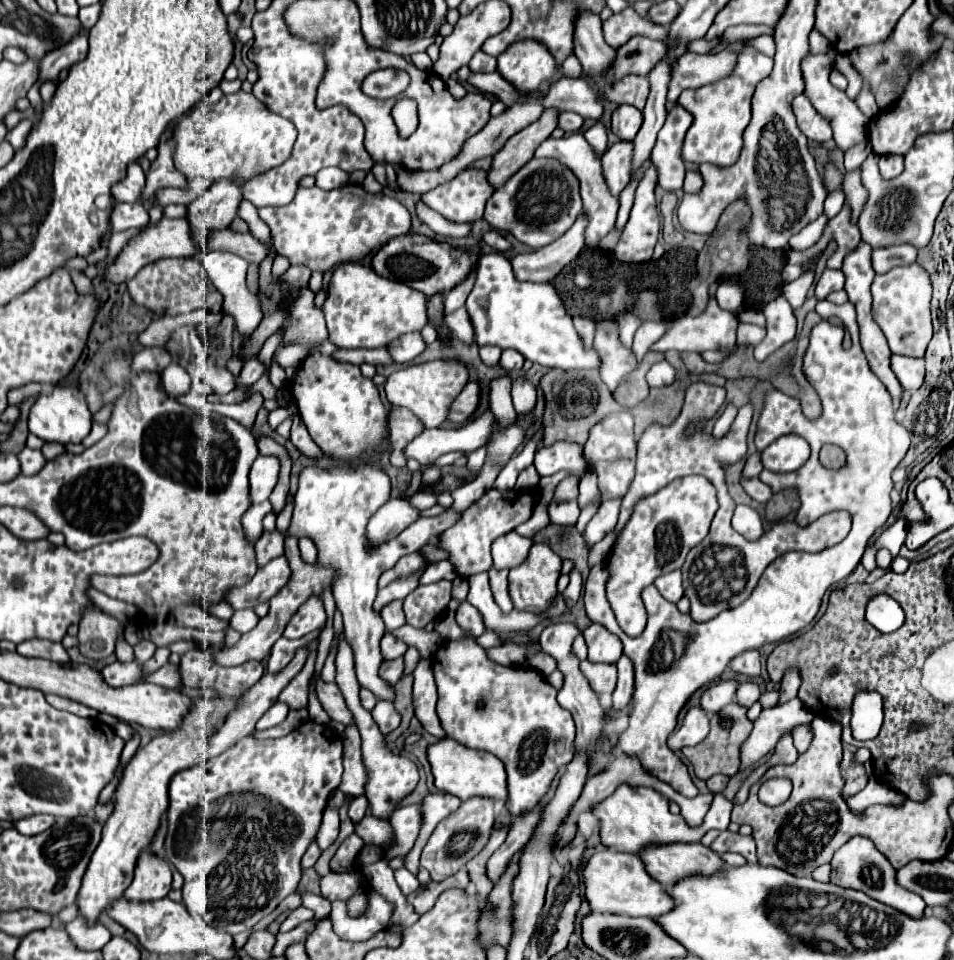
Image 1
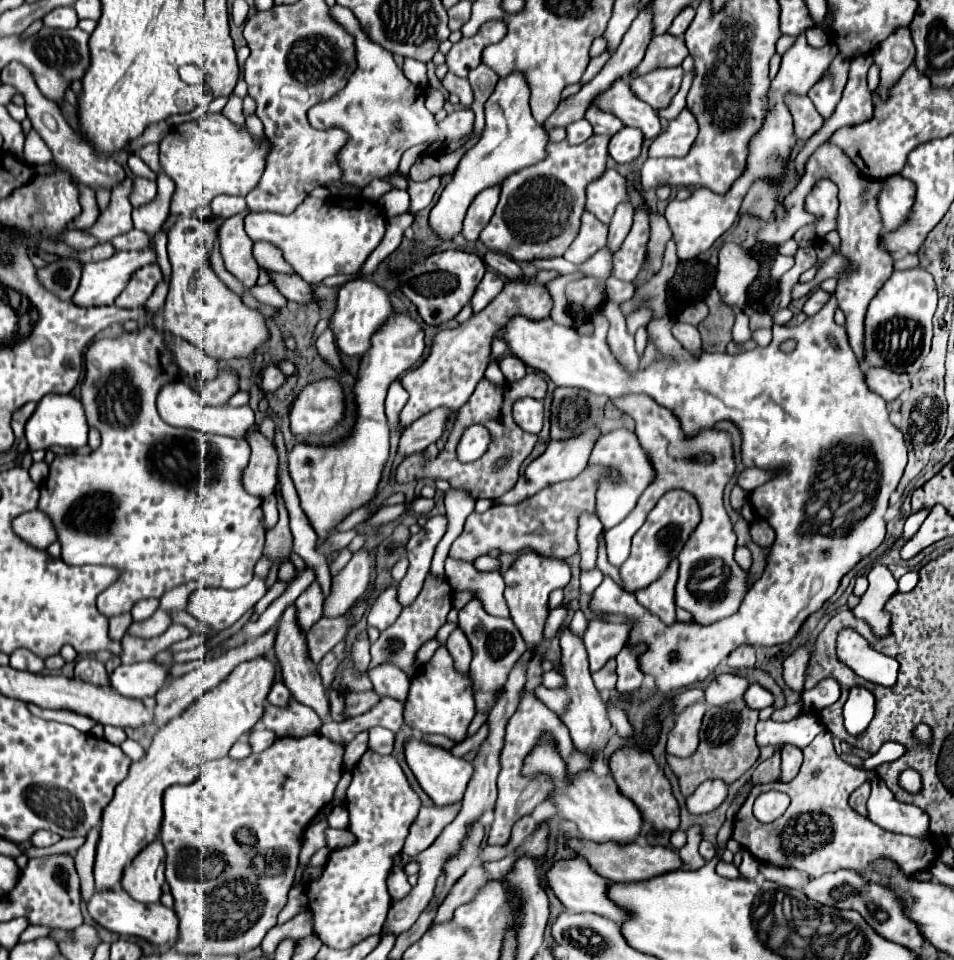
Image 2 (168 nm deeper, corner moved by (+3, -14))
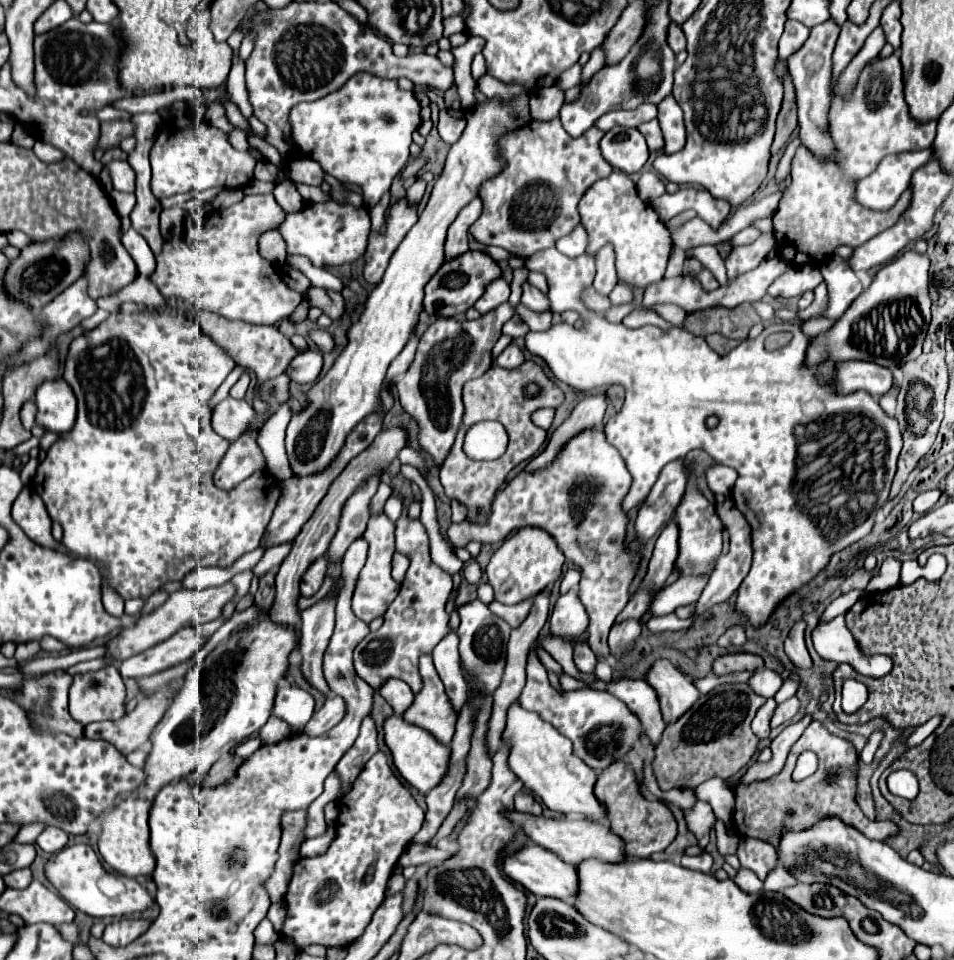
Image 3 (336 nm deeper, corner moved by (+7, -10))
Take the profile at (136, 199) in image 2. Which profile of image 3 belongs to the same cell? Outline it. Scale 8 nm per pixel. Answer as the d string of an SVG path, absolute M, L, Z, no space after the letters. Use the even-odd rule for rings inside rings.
M114 160L114 162L106 164L106 168L110 170L114 188L118 192L130 192L130 194L134 194L136 176L134 176L134 170L130 168L130 164L126 160Z

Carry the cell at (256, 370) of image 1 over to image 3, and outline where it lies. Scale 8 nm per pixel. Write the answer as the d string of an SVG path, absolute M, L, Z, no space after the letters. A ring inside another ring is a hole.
M308 350L298 354L286 368L286 376L298 384L312 384L320 376L322 370L322 354L316 350Z

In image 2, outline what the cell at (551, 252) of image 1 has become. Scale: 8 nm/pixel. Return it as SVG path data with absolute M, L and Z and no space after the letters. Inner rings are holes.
M534 278L528 284L506 282L502 294L498 294L482 312L474 314L468 322L456 328L438 330L432 338L430 354L424 362L402 374L402 386L410 394L406 406L400 412L400 424L412 424L418 416L432 412L434 408L448 408L456 412L474 392L490 364L490 346L496 334L510 322L512 316L526 316L528 320L544 320L552 310L552 298L546 286L536 284Z

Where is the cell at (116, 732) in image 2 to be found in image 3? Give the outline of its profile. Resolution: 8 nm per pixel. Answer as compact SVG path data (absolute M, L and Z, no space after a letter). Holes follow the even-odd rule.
M102 668L96 672L76 674L70 686L70 716L80 724L90 724L100 720L120 720L126 714L124 696L126 690L118 668Z

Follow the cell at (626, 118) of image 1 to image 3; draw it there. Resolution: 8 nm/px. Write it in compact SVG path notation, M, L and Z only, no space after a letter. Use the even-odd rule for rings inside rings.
M616 126L600 142L602 156L620 172L636 174L648 160L648 146L636 128Z

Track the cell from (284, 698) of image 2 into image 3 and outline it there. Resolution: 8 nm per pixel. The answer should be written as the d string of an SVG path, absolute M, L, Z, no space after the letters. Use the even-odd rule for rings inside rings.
M285 678L280 679L274 700L274 716L282 718L296 732L300 732L308 724L312 712L314 712L312 696L302 688L291 686Z

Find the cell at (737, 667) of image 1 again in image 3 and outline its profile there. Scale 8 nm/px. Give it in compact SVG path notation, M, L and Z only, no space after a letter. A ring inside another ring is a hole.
M734 626L728 628L720 638L718 638L718 646L720 648L728 648L728 646L742 646L746 642L746 634L742 626Z

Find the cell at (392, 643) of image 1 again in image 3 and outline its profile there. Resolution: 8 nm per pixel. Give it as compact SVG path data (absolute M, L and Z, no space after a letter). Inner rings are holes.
M386 680L382 688L378 688L378 694L394 708L394 712L400 716L414 700L414 692L410 692L410 686L402 680Z

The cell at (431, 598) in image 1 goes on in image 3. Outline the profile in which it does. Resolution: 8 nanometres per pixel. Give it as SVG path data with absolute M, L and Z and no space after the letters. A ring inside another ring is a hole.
M406 508L396 524L396 550L410 558L410 568L400 586L398 598L388 606L384 614L384 624L358 644L354 652L354 668L356 674L374 690L378 690L388 678L400 678L410 684L414 692L418 692L422 688L418 656L432 652L434 646L450 632L444 606L452 592L452 578L432 562L426 528L420 520L408 520Z

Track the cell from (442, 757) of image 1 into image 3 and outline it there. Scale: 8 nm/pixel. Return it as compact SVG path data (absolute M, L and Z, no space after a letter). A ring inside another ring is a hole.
M392 716L384 722L384 740L392 752L394 766L398 768L400 776L410 786L414 786L420 794L428 794L430 788L436 788L442 782L442 776L446 776L448 766L450 766L450 748L440 744L424 728L408 724L400 716Z

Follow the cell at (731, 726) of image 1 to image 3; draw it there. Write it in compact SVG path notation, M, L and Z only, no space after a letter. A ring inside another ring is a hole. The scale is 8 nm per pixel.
M720 684L716 690L712 690L708 696L700 696L694 708L690 708L678 722L666 726L662 740L656 746L656 758L654 758L654 774L658 780L660 790L672 790L672 788L694 788L702 784L708 778L720 776L724 780L736 776L742 772L742 768L756 756L758 752L758 736L750 730L750 722L756 714L756 710L764 704L762 696L754 694L748 684Z

